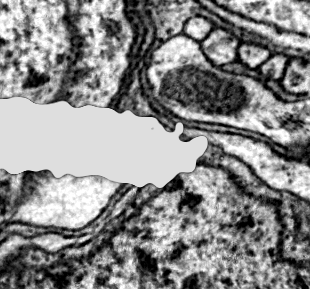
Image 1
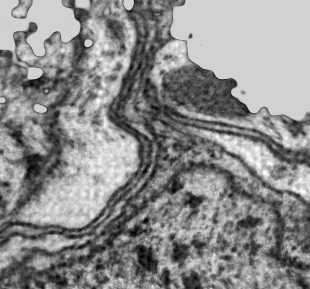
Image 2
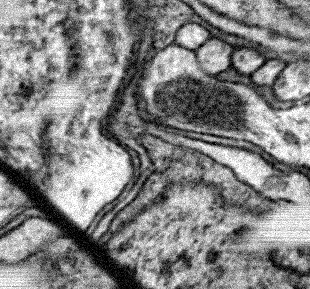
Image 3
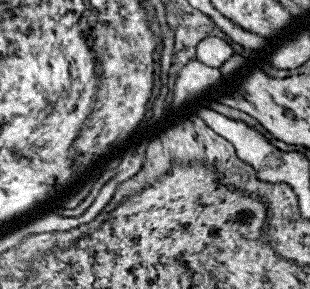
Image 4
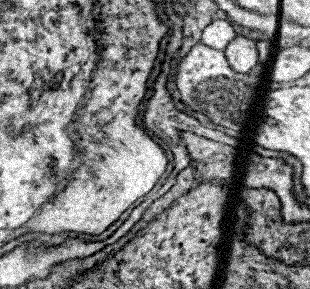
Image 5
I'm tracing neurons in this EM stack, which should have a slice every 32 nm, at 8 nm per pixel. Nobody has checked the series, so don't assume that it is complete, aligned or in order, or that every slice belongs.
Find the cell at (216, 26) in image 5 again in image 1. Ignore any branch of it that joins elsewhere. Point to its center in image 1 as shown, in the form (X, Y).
(197, 28)

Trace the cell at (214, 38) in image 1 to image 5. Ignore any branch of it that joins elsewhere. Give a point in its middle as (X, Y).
(243, 55)

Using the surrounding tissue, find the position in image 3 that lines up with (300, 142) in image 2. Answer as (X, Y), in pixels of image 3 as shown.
(292, 151)

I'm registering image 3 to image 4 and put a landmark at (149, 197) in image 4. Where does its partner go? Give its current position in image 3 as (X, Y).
(143, 222)

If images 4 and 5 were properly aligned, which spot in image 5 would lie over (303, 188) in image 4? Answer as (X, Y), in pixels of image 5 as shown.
(286, 191)

